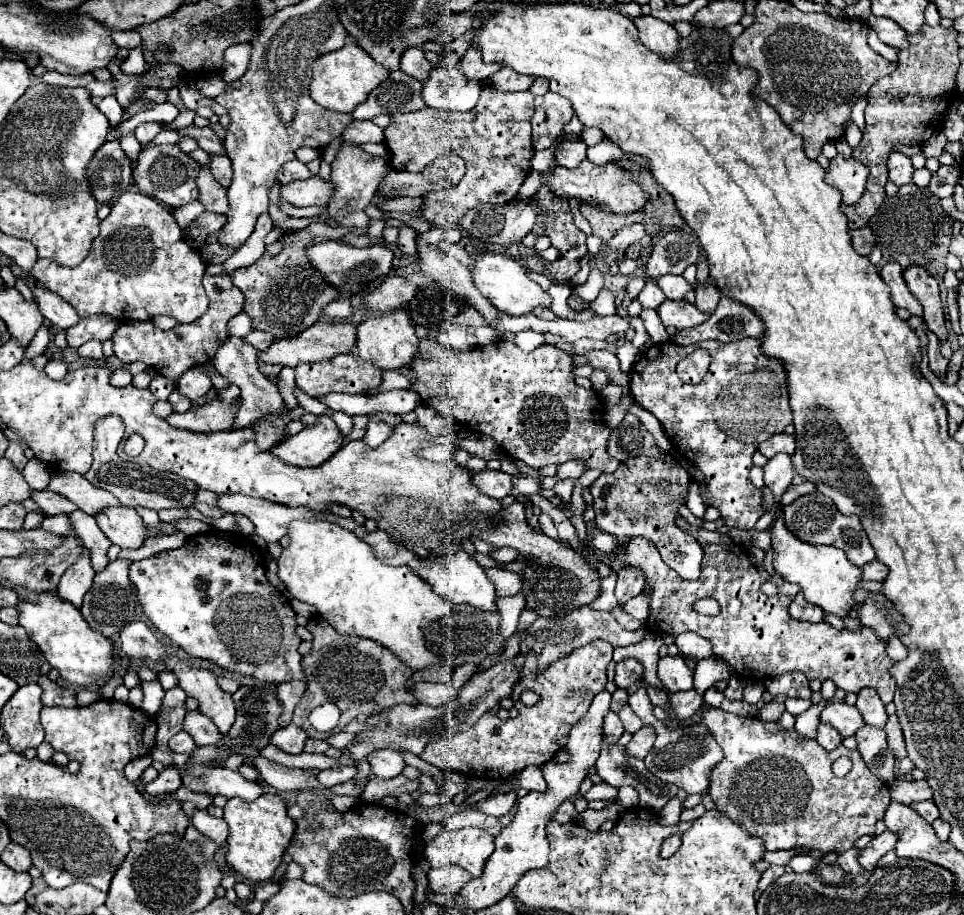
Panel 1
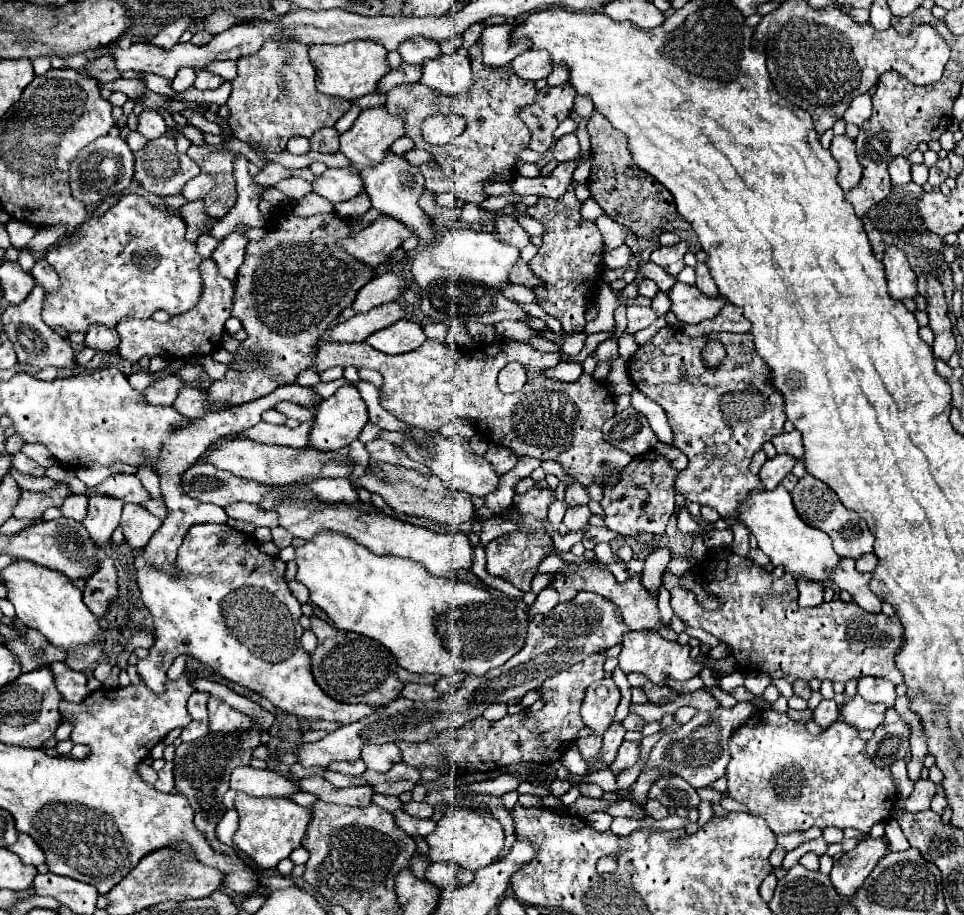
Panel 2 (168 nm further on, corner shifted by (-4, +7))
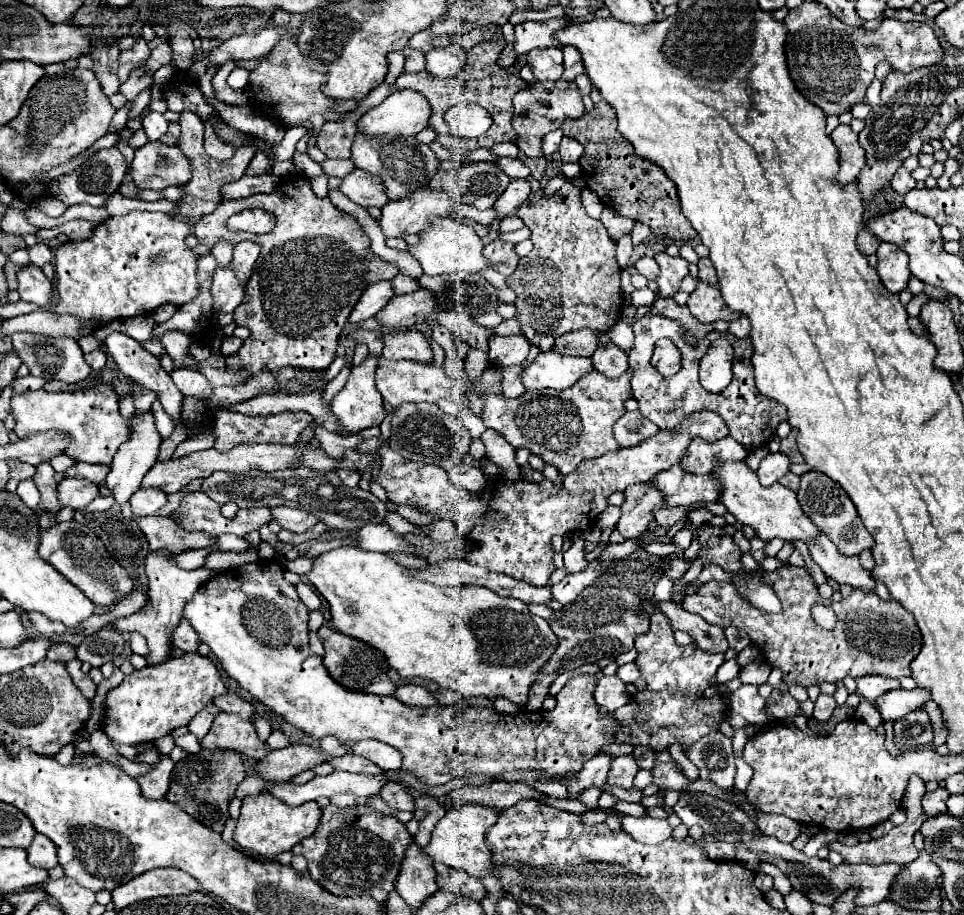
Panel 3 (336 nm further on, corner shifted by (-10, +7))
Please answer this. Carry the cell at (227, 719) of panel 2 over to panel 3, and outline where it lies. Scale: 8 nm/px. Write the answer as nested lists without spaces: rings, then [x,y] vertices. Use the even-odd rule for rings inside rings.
[[[218,713],[212,729],[200,741],[208,749],[234,749],[244,753],[250,759],[262,759],[268,753],[268,747],[258,739],[256,727],[252,721],[242,721],[236,713]]]

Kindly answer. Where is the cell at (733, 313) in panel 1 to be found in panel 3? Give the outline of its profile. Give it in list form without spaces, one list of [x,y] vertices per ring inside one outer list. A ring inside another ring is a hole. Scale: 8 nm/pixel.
[[[740,317],[740,319],[736,319],[736,321],[732,321],[730,323],[730,329],[728,329],[732,335],[736,335],[738,339],[744,339],[744,337],[748,337],[748,333],[750,333],[750,321],[748,321],[748,317]]]

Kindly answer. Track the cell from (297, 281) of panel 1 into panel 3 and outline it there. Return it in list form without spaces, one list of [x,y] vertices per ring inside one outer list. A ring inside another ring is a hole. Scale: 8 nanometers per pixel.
[[[292,175],[292,177],[284,179],[268,195],[258,193],[258,195],[250,195],[246,199],[222,201],[214,213],[204,215],[194,225],[194,235],[204,245],[212,245],[212,241],[216,241],[216,239],[228,239],[234,245],[242,239],[248,239],[248,241],[260,243],[260,247],[262,247],[260,257],[254,263],[252,277],[246,285],[246,297],[242,301],[242,305],[238,305],[234,309],[234,321],[238,325],[248,327],[250,337],[242,343],[238,353],[234,353],[232,357],[226,359],[228,371],[246,371],[248,375],[258,375],[262,371],[278,373],[284,367],[296,367],[296,369],[308,369],[308,371],[328,369],[328,365],[334,361],[334,355],[336,355],[338,335],[342,333],[342,327],[348,323],[350,311],[354,309],[354,305],[360,299],[360,295],[364,293],[364,289],[372,281],[394,279],[400,273],[396,265],[386,263],[378,255],[372,253],[370,239],[364,233],[364,229],[360,227],[356,217],[334,207],[328,197],[318,199],[310,189],[310,181],[300,175]],[[224,209],[266,209],[276,217],[276,223],[274,223],[274,229],[264,235],[256,235],[256,233],[248,233],[248,231],[232,233],[226,227]]]

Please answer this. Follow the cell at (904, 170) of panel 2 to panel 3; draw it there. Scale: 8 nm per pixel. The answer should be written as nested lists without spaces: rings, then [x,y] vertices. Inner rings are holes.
[[[900,167],[896,173],[894,173],[894,177],[892,177],[892,189],[894,191],[898,191],[898,193],[902,193],[902,195],[906,195],[908,191],[912,191],[914,189],[914,185],[916,185],[916,181],[914,181],[914,177],[910,175],[910,171],[906,169],[906,167]]]

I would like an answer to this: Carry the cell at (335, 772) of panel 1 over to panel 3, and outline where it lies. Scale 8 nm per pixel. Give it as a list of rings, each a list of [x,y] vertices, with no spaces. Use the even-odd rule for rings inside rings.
[[[346,753],[342,757],[336,757],[330,763],[340,771],[350,771],[350,773],[366,773],[366,775],[380,775],[382,773],[382,769],[376,767],[372,761],[358,757],[354,753]]]

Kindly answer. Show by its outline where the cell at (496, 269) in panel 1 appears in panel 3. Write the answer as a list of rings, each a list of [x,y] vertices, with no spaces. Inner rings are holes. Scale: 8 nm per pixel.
[[[438,217],[432,225],[420,235],[420,243],[410,247],[410,253],[420,261],[426,275],[444,275],[444,273],[480,273],[488,269],[488,259],[482,255],[484,243],[476,231],[454,217]]]

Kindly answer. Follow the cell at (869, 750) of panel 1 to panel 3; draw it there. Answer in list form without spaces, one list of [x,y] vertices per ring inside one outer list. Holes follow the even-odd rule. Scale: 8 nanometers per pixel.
[[[918,709],[916,713],[908,713],[904,721],[894,723],[894,743],[898,749],[918,749],[932,741],[932,727],[928,715]]]

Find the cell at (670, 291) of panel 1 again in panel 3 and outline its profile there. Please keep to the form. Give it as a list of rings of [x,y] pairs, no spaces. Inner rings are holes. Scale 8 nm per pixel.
[[[642,257],[642,259],[638,259],[636,261],[636,265],[634,265],[638,271],[640,271],[640,275],[644,275],[648,281],[656,281],[656,277],[660,275],[660,267],[656,265],[656,261],[652,259],[652,257]]]

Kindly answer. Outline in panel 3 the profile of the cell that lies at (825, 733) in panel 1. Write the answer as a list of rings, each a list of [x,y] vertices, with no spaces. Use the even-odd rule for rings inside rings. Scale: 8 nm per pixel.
[[[820,695],[814,705],[816,705],[814,707],[814,719],[818,719],[818,721],[828,721],[836,709],[836,701],[830,695]]]

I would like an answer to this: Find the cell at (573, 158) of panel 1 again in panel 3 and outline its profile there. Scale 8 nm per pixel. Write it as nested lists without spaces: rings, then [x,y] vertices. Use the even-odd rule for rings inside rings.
[[[564,137],[562,143],[560,143],[560,149],[558,149],[560,159],[562,159],[564,163],[576,163],[576,161],[580,159],[582,151],[584,151],[582,145],[580,145],[578,141],[572,141],[572,137]]]

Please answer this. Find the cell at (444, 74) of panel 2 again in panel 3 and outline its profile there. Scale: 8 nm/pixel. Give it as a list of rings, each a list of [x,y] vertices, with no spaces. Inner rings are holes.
[[[452,43],[448,47],[438,47],[438,49],[430,49],[426,53],[426,71],[434,77],[446,79],[446,77],[454,77],[460,73],[460,69],[466,65],[466,51]]]

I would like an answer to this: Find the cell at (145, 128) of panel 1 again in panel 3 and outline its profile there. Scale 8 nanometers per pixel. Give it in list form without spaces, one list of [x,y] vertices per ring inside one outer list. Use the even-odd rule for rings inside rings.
[[[148,113],[142,117],[142,129],[146,131],[148,141],[158,141],[168,131],[168,121],[162,113]]]

